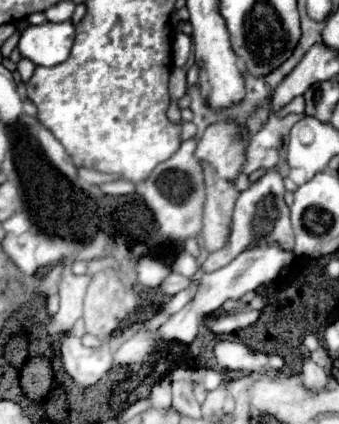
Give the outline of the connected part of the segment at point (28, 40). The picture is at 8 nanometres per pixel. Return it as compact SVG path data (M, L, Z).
M44 23L28 27L18 43L20 55L30 59L34 65L56 67L68 59L74 43L74 25L66 23Z

